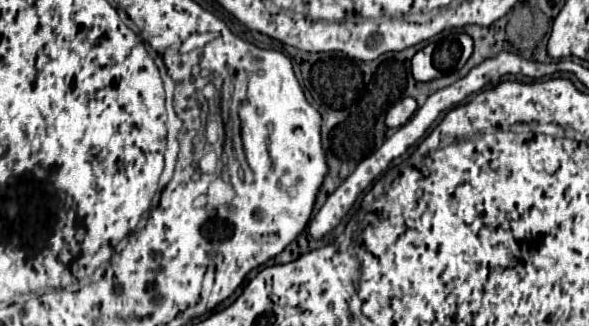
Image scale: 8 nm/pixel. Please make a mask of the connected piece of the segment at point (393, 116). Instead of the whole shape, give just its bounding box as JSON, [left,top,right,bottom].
[386,97,416,129]

